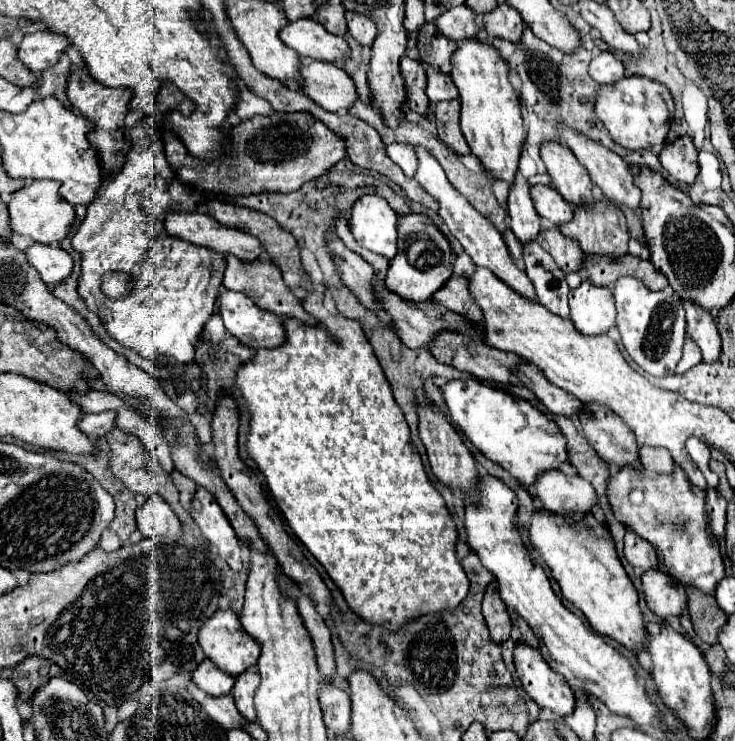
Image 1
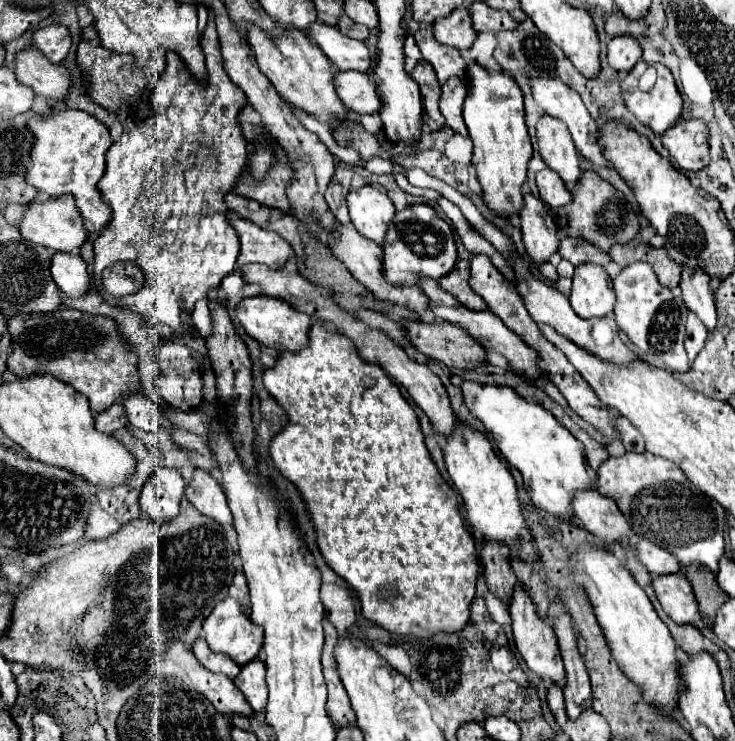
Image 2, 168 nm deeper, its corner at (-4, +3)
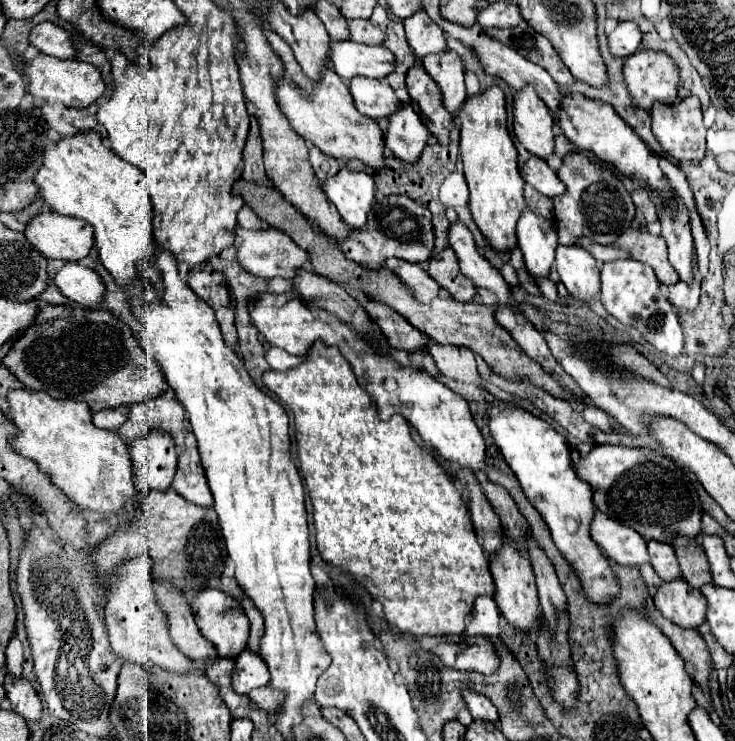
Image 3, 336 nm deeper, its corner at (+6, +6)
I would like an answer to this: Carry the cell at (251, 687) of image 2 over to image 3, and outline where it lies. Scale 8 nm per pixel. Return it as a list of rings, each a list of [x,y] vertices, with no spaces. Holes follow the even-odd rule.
[[[245,650],[235,660],[231,684],[237,694],[249,694],[251,690],[269,684],[269,670],[265,668],[265,662],[257,654]]]

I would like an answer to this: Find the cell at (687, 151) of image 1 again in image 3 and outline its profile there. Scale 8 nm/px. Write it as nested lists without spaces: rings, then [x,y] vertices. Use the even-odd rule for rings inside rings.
[[[691,96],[677,104],[655,104],[651,118],[653,118],[653,136],[671,158],[679,162],[685,160],[691,162],[691,160],[701,160],[705,156],[705,126],[703,126],[699,98]]]

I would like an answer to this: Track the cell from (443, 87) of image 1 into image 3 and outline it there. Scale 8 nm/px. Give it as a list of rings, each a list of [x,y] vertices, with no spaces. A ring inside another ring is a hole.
[[[425,10],[413,14],[411,18],[405,18],[403,24],[407,32],[407,42],[417,58],[449,50],[445,42],[445,32],[427,16]]]

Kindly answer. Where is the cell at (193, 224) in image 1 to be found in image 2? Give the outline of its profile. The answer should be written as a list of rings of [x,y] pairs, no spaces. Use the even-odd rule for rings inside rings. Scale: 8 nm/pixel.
[[[235,219],[231,221],[231,225],[235,227],[241,241],[241,251],[237,259],[239,267],[247,263],[263,263],[267,267],[281,267],[291,257],[295,257],[291,245],[285,239],[281,239],[277,233],[261,229],[247,219]]]

